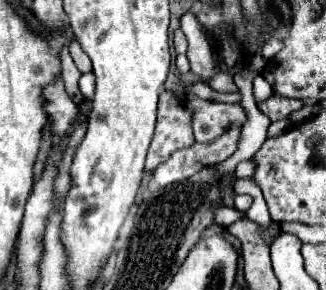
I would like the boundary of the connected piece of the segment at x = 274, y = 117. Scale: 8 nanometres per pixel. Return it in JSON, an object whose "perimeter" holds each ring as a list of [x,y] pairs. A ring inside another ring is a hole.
{"perimeter":[[[269,98],[269,100],[263,100],[263,102],[257,102],[259,110],[271,120],[271,122],[277,122],[284,119],[301,108],[301,102],[299,99],[291,98]]]}

